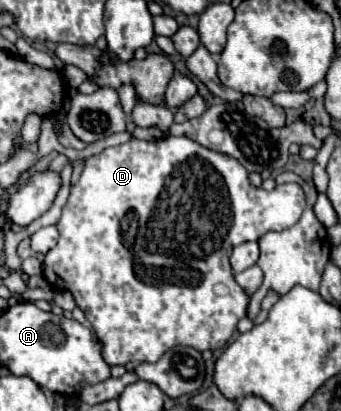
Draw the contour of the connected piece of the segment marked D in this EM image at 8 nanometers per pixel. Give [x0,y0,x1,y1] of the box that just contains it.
[44,136,306,364]

